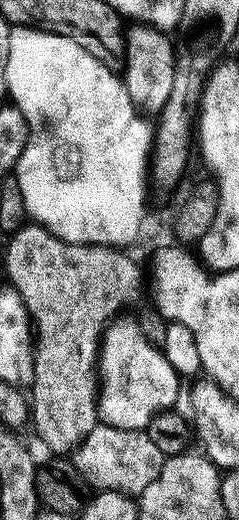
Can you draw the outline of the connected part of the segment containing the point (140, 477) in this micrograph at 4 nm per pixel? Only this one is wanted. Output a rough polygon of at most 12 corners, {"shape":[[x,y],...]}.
{"shape":[[101,423],[71,453],[93,489],[138,494],[166,457]]}

